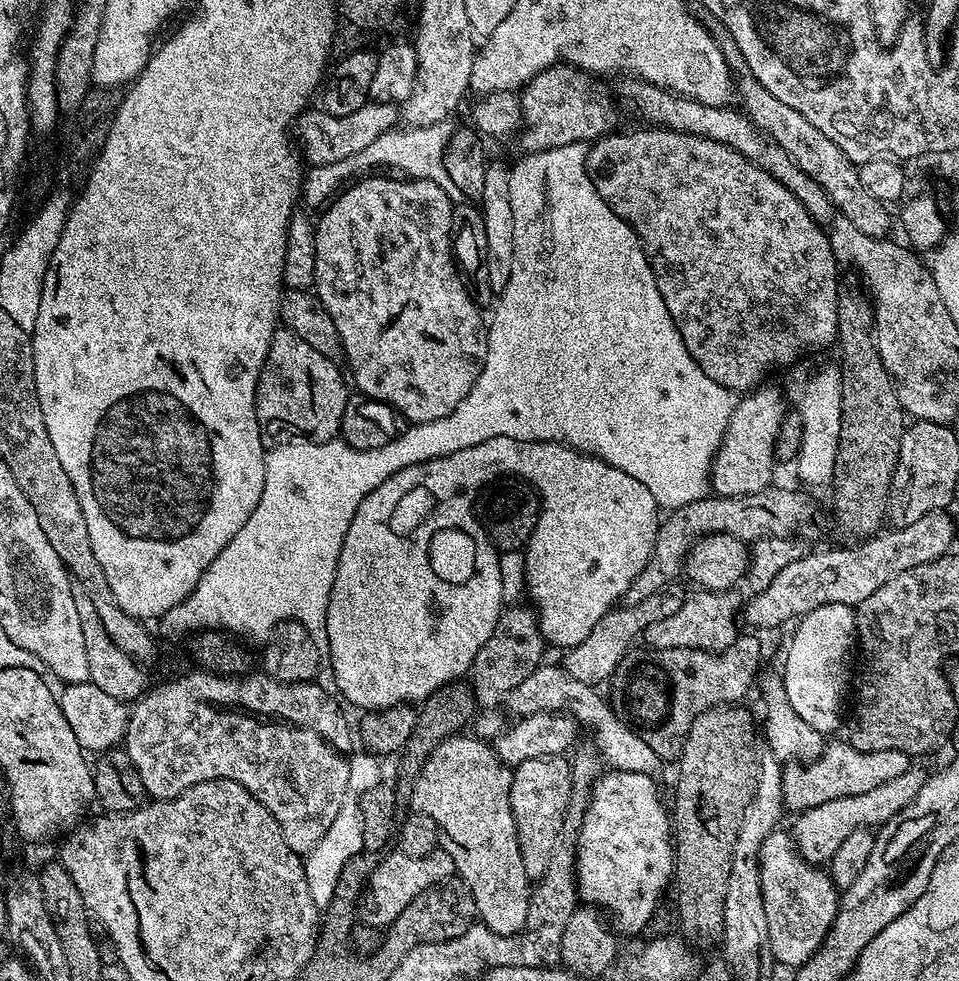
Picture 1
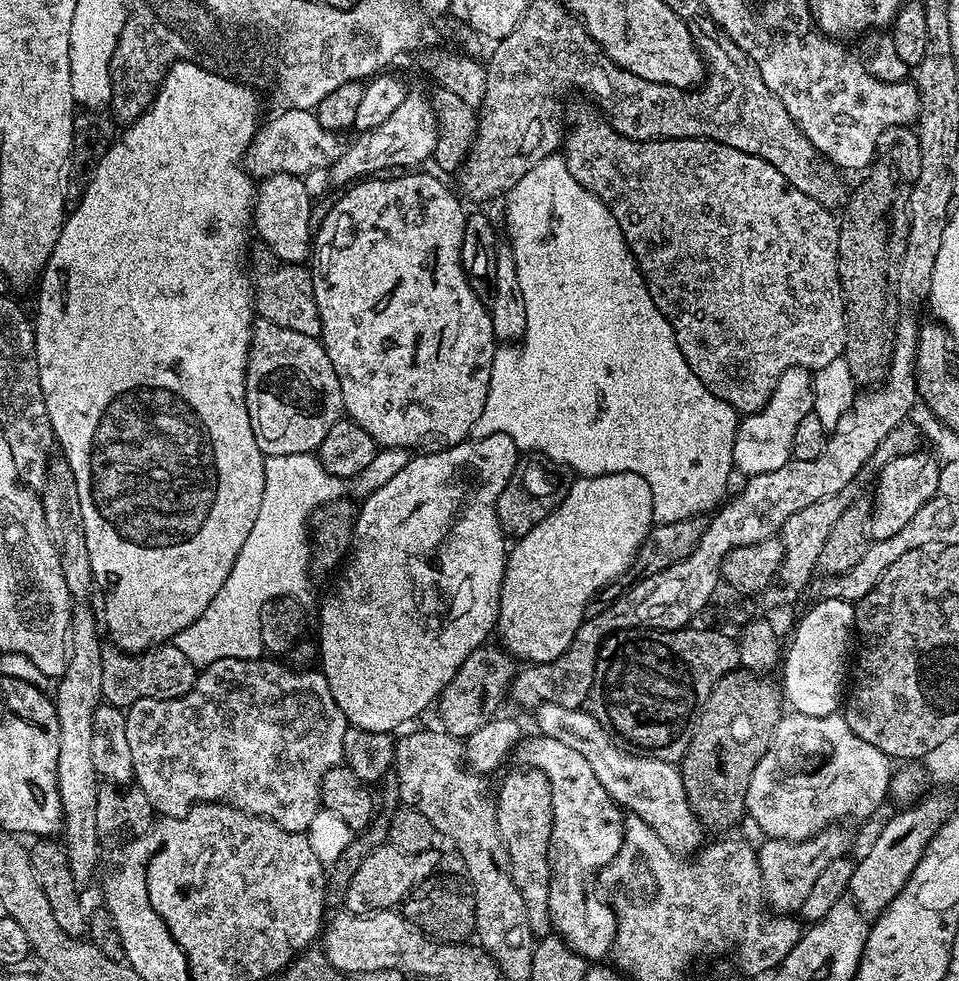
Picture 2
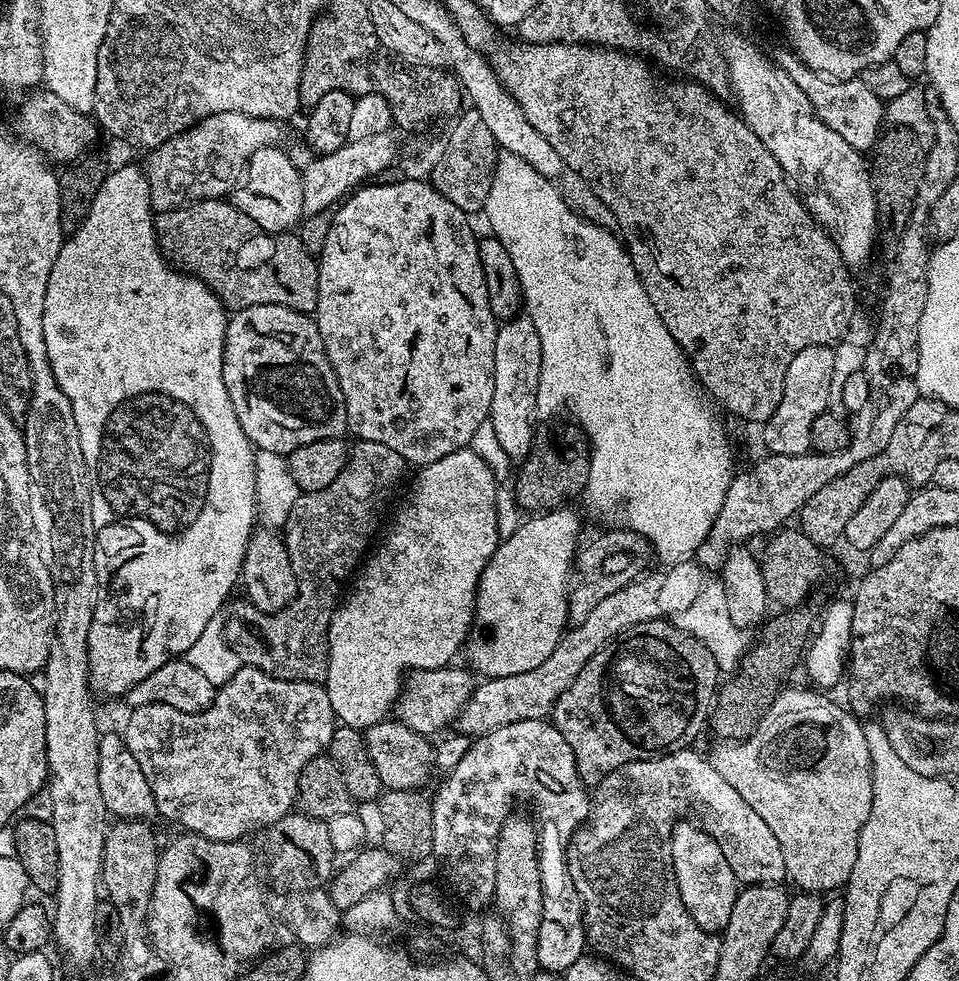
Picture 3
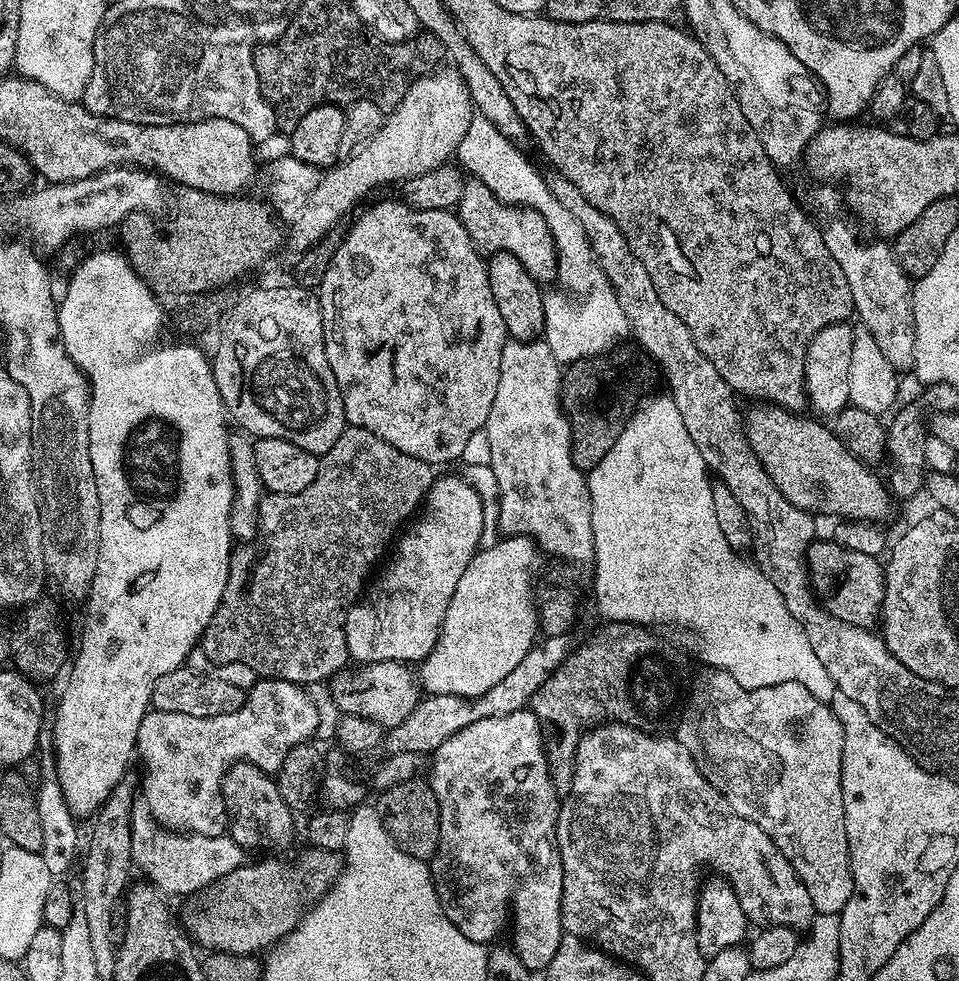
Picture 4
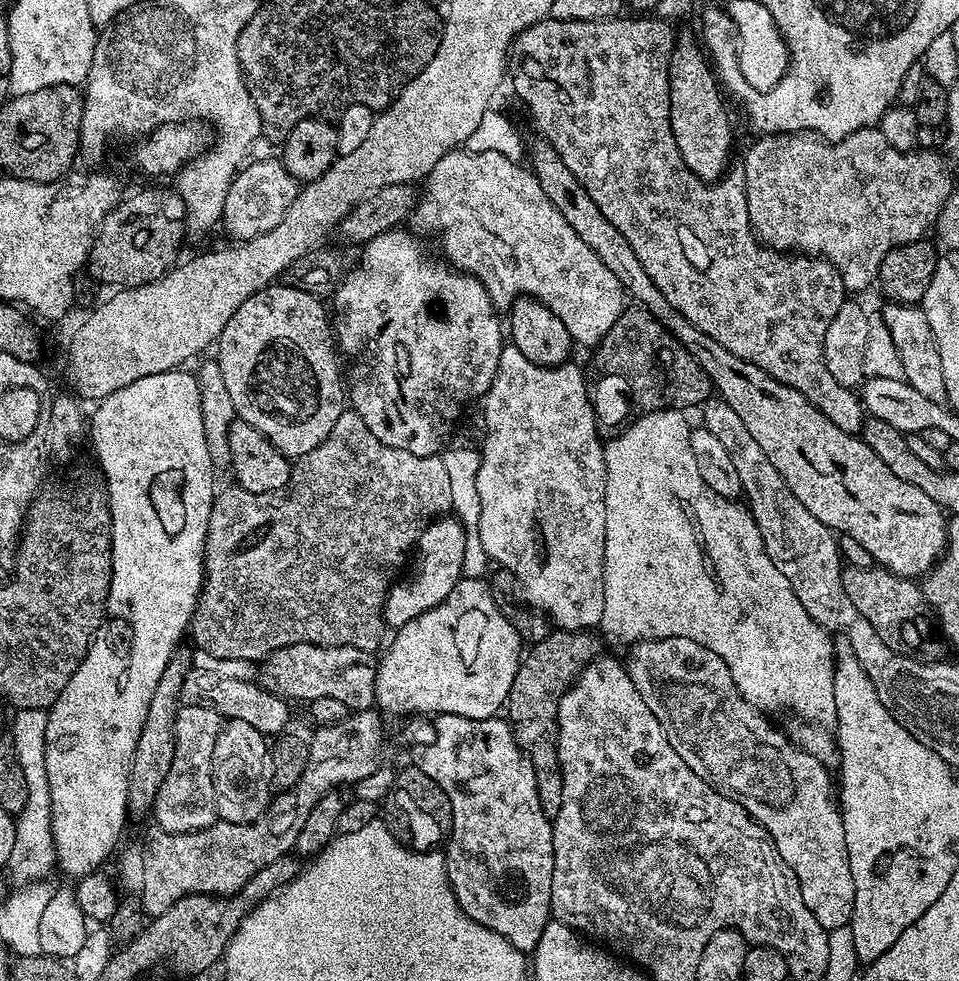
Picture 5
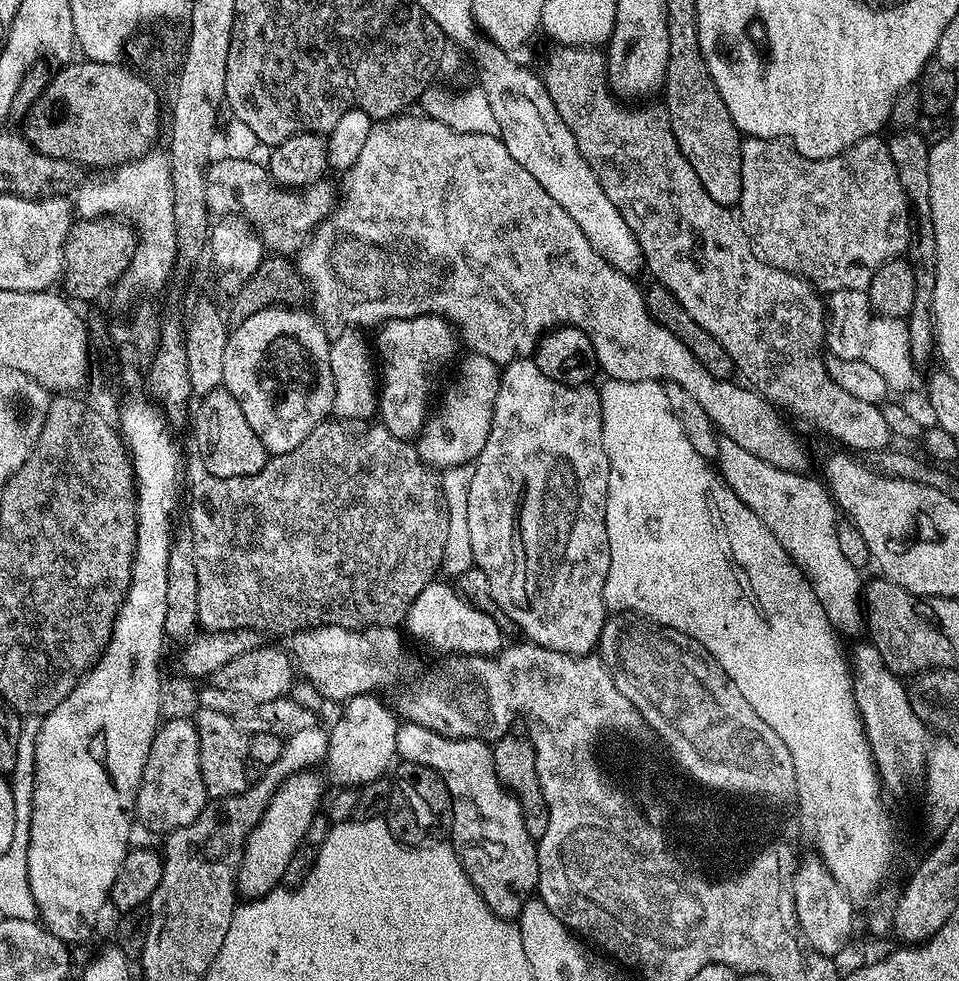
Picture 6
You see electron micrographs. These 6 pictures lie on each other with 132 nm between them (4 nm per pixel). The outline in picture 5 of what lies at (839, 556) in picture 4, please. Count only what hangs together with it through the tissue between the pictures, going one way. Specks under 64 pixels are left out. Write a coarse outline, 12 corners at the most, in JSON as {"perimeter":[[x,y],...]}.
{"perimeter":[[845,567],[854,610],[890,650],[916,656],[934,636],[915,579]]}

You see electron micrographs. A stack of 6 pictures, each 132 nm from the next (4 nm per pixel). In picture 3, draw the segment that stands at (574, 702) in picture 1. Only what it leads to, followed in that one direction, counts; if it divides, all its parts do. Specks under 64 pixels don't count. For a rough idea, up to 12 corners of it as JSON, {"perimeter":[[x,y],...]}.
{"perimeter":[[697,823],[673,830],[678,891],[690,918],[723,933],[738,881]]}

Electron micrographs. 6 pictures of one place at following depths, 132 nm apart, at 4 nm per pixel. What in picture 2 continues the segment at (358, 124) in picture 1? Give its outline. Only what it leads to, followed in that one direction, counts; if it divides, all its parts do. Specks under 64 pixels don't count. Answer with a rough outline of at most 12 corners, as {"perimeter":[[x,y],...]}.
{"perimeter":[[286,108],[257,127],[249,176],[331,169],[346,144],[315,111]]}

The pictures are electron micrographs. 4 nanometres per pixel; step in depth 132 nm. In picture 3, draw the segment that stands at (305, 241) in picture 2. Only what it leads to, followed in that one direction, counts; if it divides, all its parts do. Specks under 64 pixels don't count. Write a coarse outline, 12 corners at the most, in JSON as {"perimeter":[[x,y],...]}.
{"perimeter":[[283,147],[248,160],[230,203],[267,232],[305,215],[302,172]]}

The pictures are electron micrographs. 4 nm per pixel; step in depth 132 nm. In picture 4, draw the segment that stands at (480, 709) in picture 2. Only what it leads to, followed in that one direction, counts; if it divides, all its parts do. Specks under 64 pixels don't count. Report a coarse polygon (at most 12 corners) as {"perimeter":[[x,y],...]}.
{"perimeter":[[399,660],[340,671],[332,700],[345,716],[386,730],[422,699]]}

